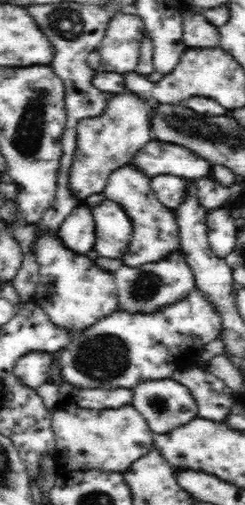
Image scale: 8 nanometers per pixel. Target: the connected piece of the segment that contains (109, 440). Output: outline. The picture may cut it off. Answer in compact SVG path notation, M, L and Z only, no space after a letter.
M132 404L101 410L79 408L76 413L55 408L50 416L55 441L54 457L58 464L66 464L70 469L123 474L131 463L145 456L153 445L155 433Z

